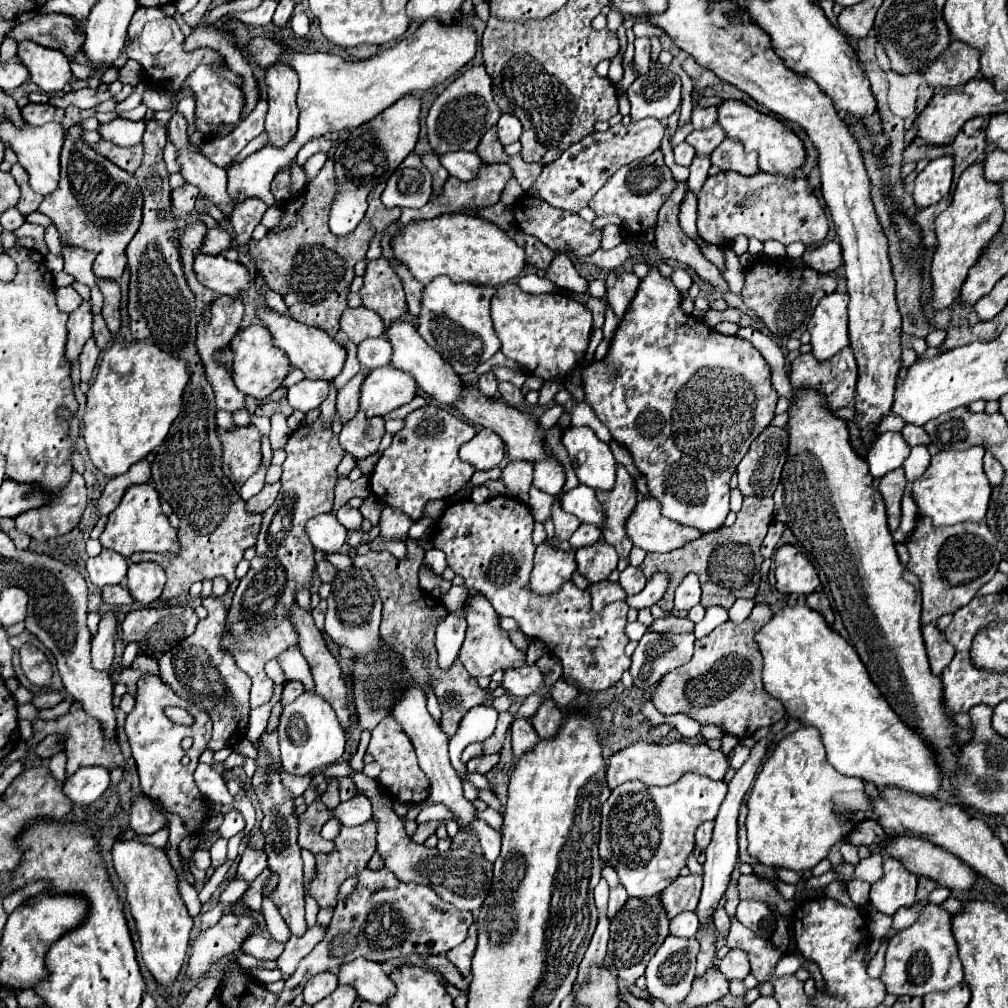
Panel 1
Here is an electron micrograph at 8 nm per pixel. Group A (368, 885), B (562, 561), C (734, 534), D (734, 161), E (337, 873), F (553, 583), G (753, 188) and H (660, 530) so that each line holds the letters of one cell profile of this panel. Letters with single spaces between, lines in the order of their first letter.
A
B F
C
D
E
G
H

